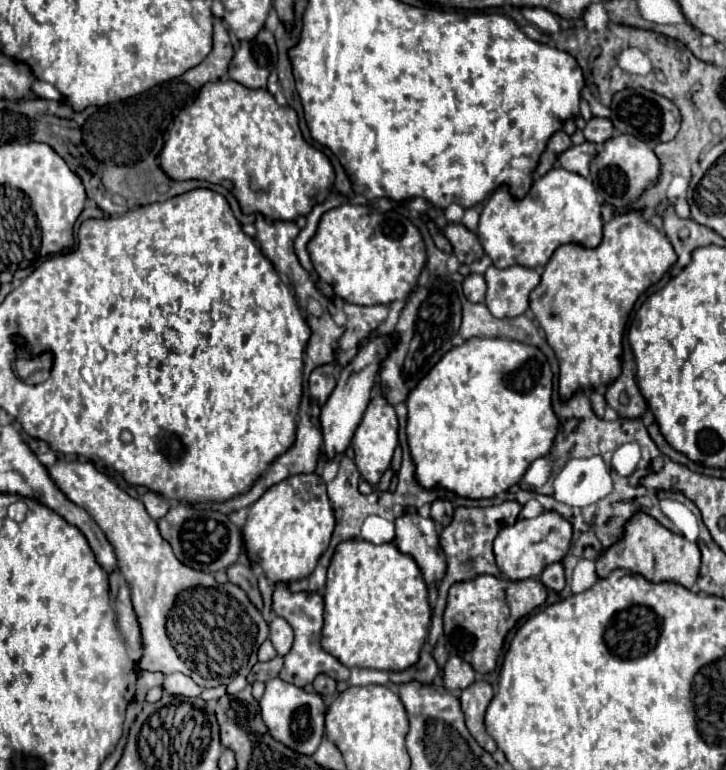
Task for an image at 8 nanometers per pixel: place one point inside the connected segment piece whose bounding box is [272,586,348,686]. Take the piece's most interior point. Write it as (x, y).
(303, 611)

